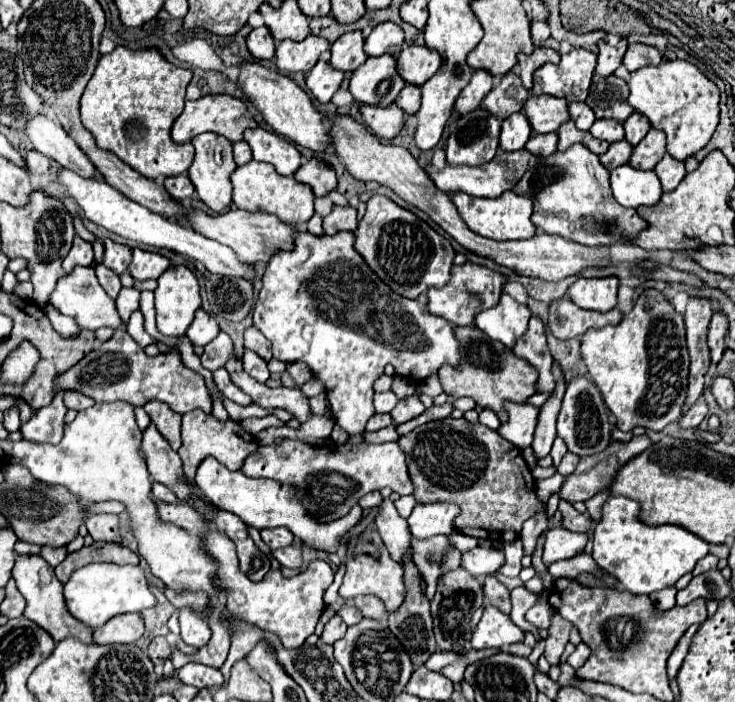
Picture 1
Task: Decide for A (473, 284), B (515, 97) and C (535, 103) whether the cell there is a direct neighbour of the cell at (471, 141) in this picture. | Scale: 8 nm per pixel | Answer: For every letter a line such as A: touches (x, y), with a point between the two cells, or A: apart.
A: apart
B: touches (490, 113)
C: apart

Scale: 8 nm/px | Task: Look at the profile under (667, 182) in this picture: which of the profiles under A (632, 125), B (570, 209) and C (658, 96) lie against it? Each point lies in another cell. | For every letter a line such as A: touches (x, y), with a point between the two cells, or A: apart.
A: apart
B: apart
C: touches (674, 158)

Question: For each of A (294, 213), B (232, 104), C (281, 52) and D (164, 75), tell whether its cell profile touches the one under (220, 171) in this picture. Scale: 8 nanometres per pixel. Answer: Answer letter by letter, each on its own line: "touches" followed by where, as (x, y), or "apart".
A: touches (231, 184)
B: touches (214, 133)
C: apart
D: touches (193, 157)

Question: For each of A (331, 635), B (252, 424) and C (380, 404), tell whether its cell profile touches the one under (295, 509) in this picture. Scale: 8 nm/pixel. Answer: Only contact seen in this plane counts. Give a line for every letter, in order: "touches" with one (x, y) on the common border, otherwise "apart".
A: apart
B: apart
C: apart

